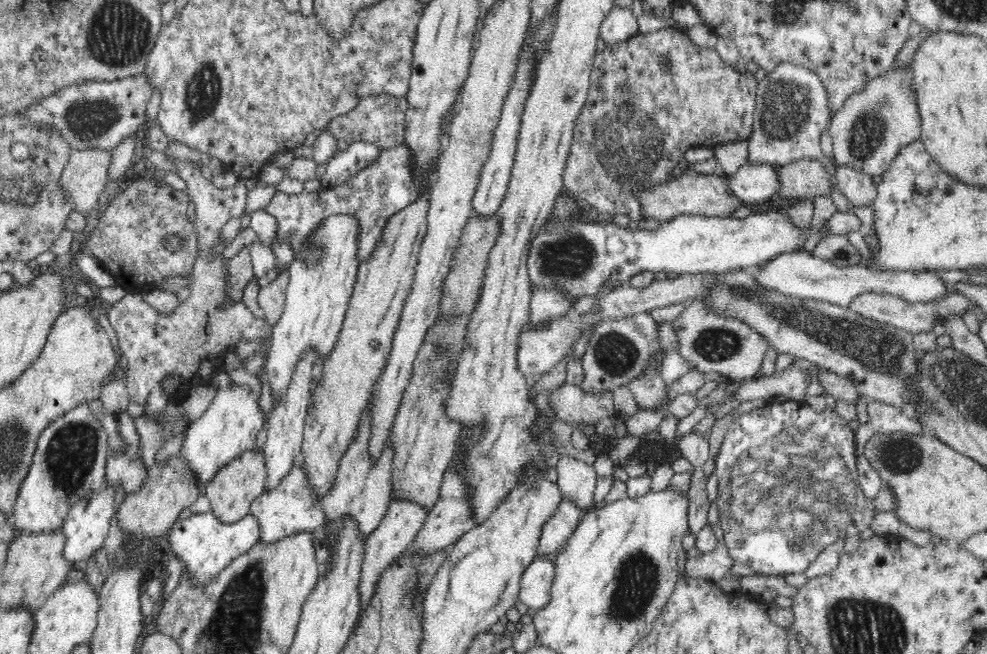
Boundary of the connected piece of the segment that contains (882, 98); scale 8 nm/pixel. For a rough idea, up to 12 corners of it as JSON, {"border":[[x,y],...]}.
{"border":[[895,62],[848,96],[833,160],[883,175],[921,140],[912,68]]}

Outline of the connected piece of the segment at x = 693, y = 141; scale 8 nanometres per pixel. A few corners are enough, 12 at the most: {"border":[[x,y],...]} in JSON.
{"border":[[680,29],[594,56],[563,186],[642,220],[684,154],[748,140],[758,81]]}

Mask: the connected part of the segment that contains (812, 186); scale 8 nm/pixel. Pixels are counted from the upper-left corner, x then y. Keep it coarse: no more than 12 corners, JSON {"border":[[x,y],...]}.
{"border":[[800,159],[779,166],[783,203],[829,197],[835,184],[824,165]]}

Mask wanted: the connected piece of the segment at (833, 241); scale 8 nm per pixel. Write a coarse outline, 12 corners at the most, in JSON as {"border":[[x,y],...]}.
{"border":[[846,234],[822,237],[812,255],[838,267],[858,265],[859,249]]}

